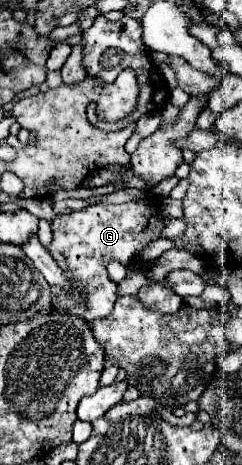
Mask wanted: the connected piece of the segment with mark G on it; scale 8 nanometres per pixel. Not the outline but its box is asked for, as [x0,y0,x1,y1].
[50,198,170,322]

